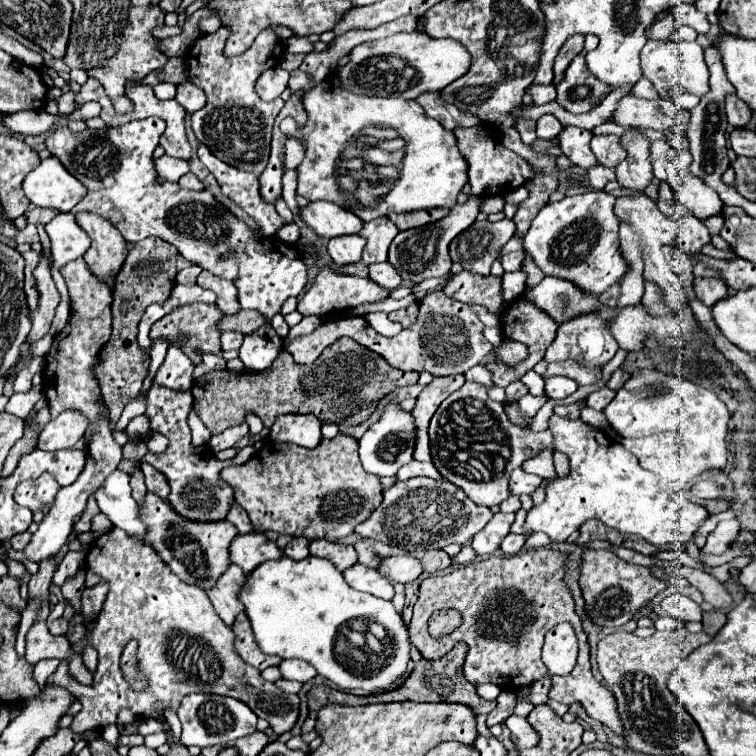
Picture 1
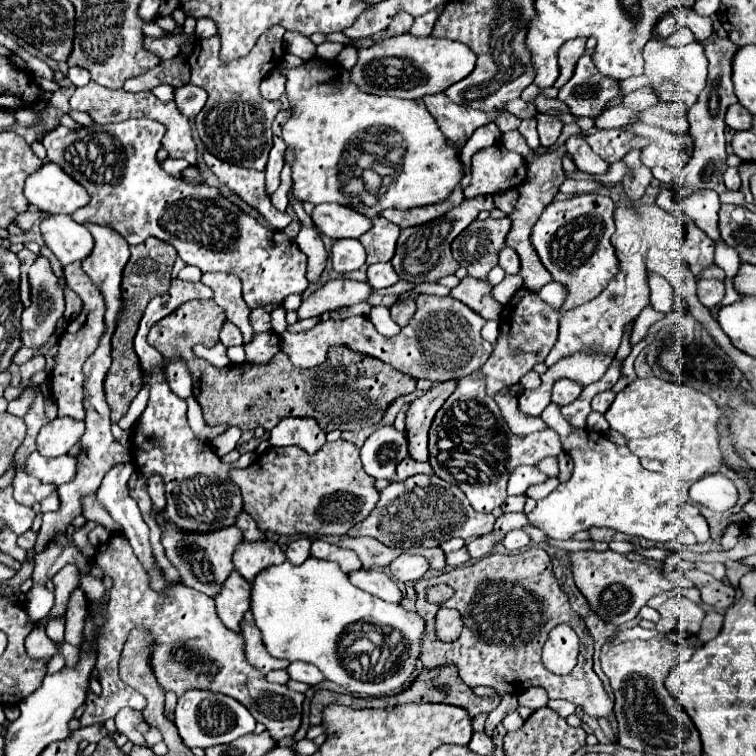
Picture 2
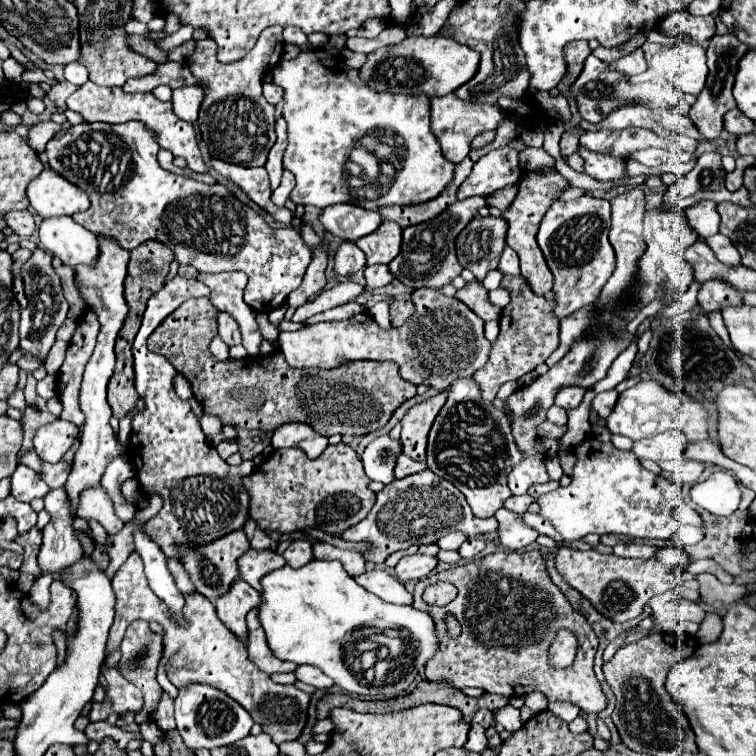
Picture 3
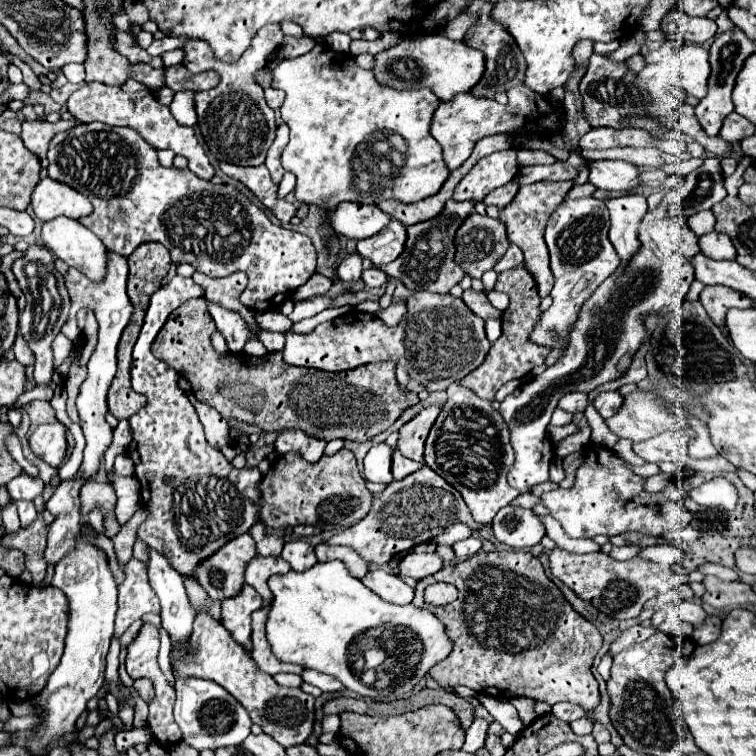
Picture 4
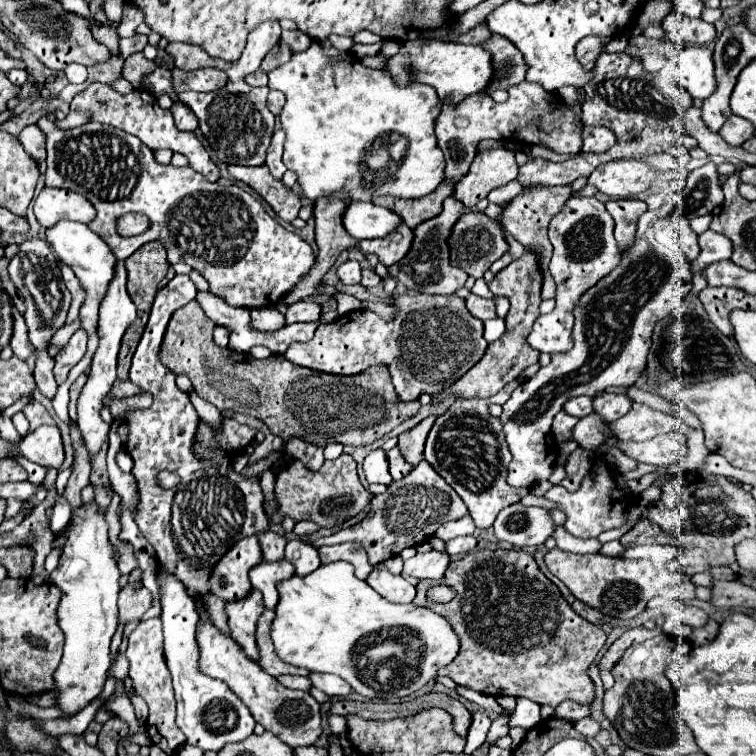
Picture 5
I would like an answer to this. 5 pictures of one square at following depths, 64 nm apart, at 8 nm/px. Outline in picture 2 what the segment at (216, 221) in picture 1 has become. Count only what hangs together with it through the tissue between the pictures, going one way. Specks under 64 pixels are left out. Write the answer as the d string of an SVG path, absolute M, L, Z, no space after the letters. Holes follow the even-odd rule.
M150 118L126 120L120 124L94 124L94 126L80 126L78 130L70 130L64 126L54 128L42 140L48 150L48 160L56 162L68 176L80 182L88 194L90 202L77 209L71 215L79 224L96 222L114 228L118 234L126 238L128 244L140 244L146 238L154 236L178 250L178 256L192 266L198 266L202 272L228 272L242 280L242 296L248 308L264 308L272 312L274 308L282 306L284 298L290 294L302 294L308 288L306 280L306 266L308 258L302 254L298 244L290 240L280 230L270 230L260 226L252 216L240 212L238 206L230 204L226 198L220 196L216 188L204 184L186 184L176 180L160 170L156 160L156 152L160 148L160 136L164 136L164 124L158 124ZM252 336L252 340L248 344L244 344L244 352L246 352L246 362L252 364L268 364L274 354L280 350L278 348L280 338L278 336Z

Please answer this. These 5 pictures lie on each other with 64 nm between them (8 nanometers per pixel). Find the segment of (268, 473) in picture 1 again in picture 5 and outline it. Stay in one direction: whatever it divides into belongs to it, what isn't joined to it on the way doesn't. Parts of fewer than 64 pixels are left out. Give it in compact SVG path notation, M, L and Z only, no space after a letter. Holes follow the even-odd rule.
M340 454L340 458L336 460L326 460L324 466L316 472L310 472L298 458L292 458L276 474L274 500L278 502L278 508L268 516L272 524L280 524L284 516L290 516L294 522L312 520L320 528L332 528L342 526L358 512L368 508L370 492L362 486L358 478L354 458L350 454Z

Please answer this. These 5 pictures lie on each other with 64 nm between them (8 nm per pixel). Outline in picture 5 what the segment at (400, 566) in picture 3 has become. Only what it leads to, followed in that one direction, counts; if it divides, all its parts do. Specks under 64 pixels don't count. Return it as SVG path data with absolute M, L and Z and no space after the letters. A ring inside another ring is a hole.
M430 550L426 554L416 554L408 560L404 560L404 576L412 576L412 578L438 578L444 576L444 570L450 562L448 554L440 554L436 550Z

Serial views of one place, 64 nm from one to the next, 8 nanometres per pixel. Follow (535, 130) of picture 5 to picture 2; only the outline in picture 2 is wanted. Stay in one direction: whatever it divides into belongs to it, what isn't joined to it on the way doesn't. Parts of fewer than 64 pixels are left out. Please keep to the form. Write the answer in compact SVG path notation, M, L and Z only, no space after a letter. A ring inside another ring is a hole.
M444 94L424 96L422 100L424 100L428 112L438 122L444 136L448 136L452 146L456 146L458 150L464 146L464 142L472 136L472 132L476 128L490 122L488 116L484 116L484 112L468 108L468 106L454 104Z

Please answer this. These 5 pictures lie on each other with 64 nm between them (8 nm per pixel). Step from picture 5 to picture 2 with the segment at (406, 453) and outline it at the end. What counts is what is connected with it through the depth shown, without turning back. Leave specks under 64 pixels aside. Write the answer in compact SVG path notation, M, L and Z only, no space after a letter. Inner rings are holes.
M446 380L434 384L428 392L424 392L418 400L414 400L406 412L406 430L410 456L418 462L428 462L428 428L432 424L434 414L446 402L446 398L456 390L460 380Z

